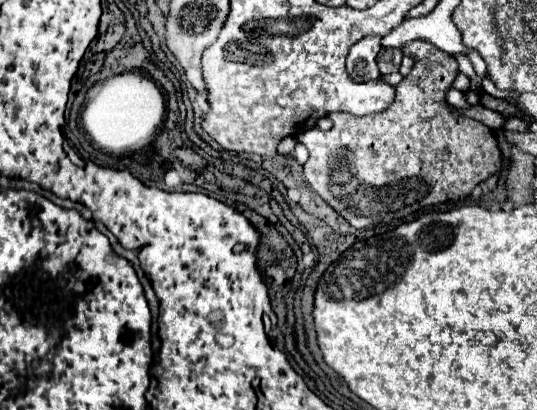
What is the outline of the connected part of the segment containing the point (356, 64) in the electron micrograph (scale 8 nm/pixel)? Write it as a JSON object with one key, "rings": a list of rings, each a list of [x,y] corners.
{"rings":[[[364,36],[364,40],[358,40],[350,48],[350,54],[346,58],[346,68],[354,82],[370,82],[380,78],[376,66],[376,54],[382,48],[380,40],[382,36]]]}

